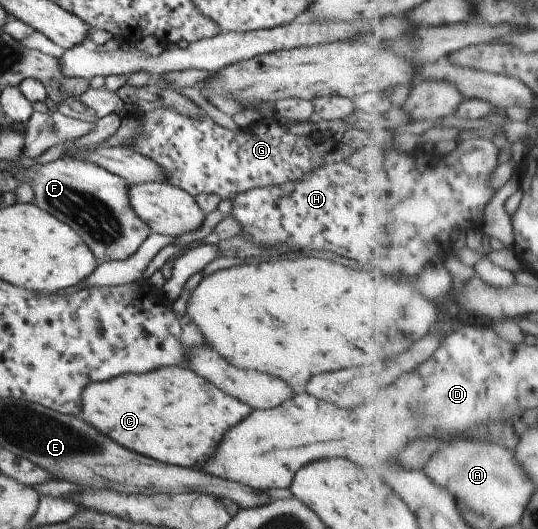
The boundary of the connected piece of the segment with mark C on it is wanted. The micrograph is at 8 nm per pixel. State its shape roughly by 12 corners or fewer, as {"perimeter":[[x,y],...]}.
{"perimeter":[[185,367],[83,389],[77,418],[181,467],[252,410]]}

